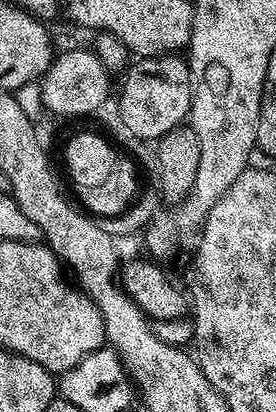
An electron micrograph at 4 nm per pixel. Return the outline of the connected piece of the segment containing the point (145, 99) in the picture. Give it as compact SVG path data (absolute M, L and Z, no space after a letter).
M177 53L141 57L136 62L124 72L117 111L121 114L122 125L135 138L156 141L171 133L171 129L182 126L189 118L193 96L189 64Z

